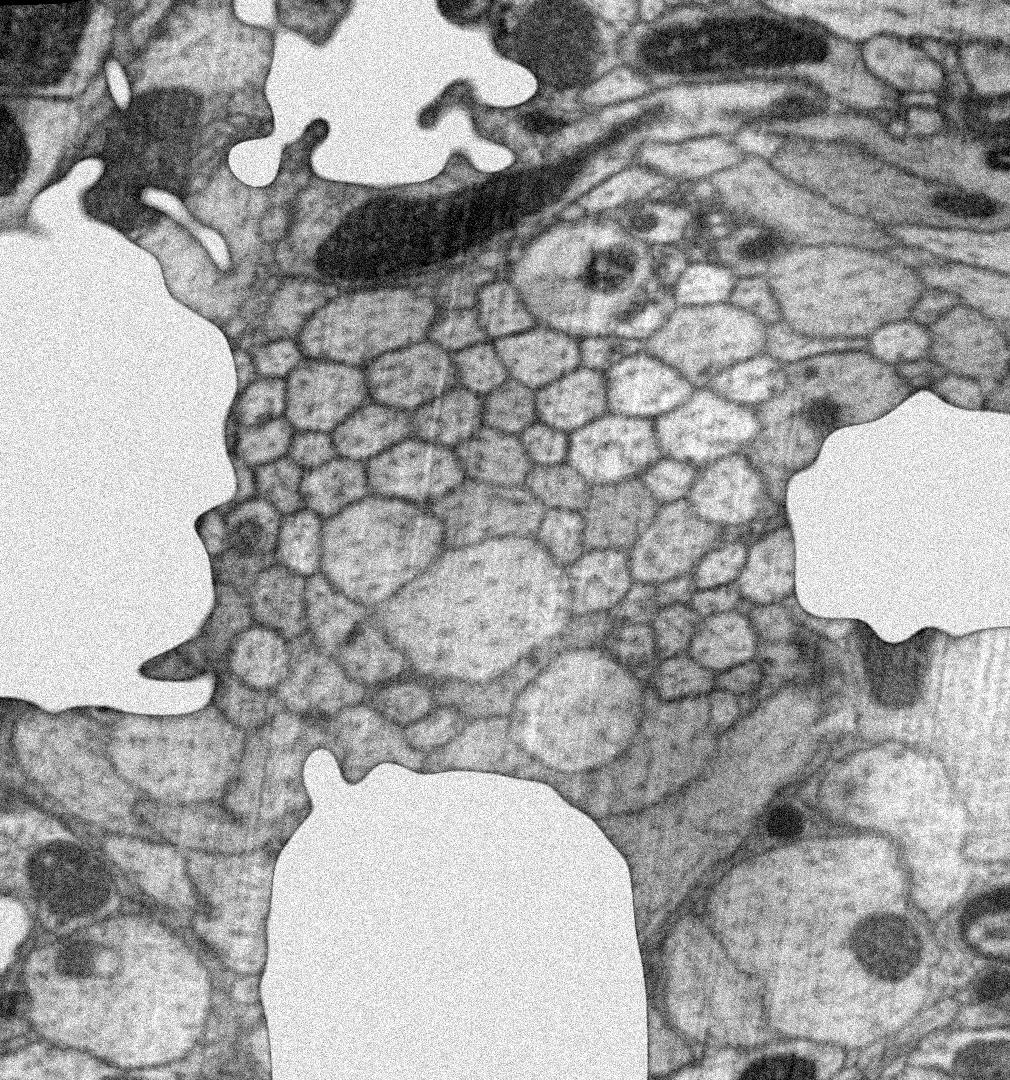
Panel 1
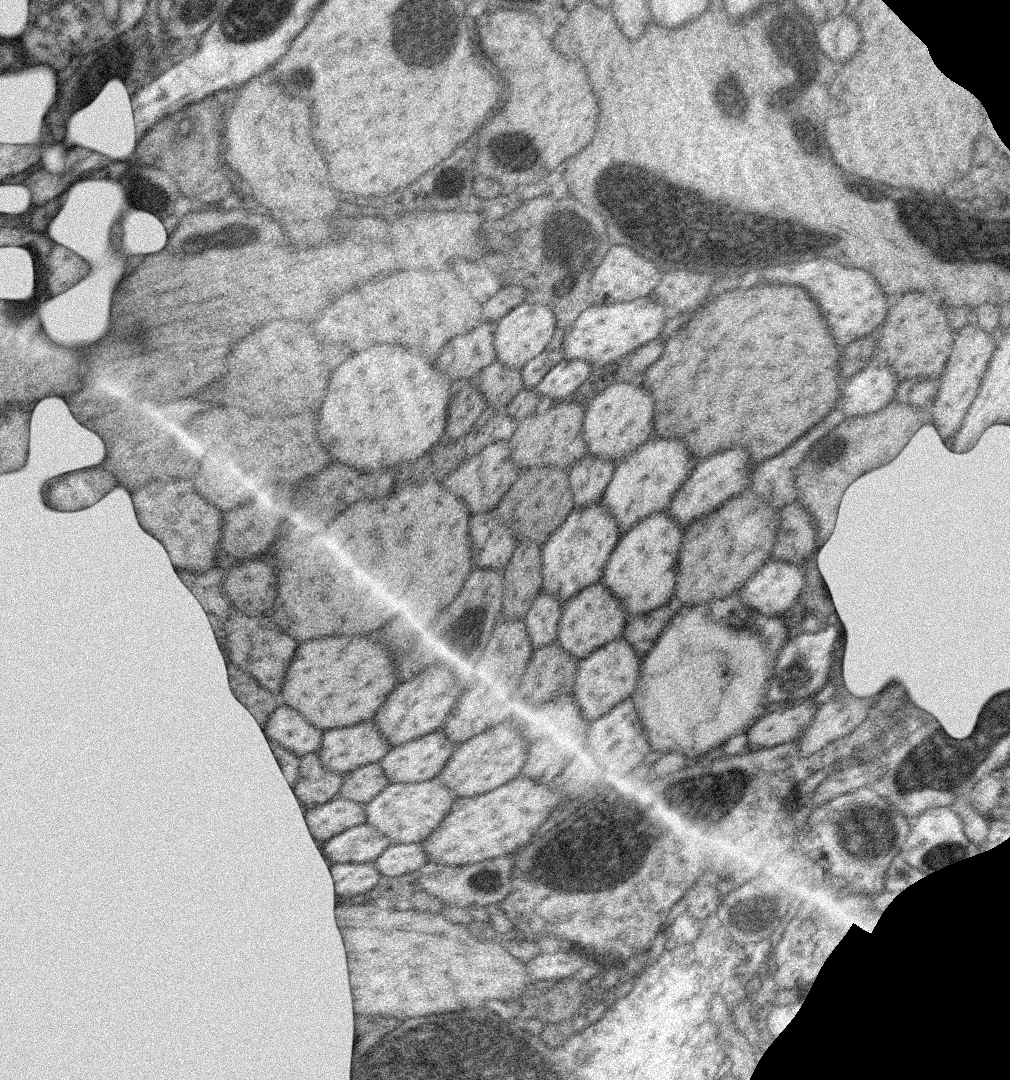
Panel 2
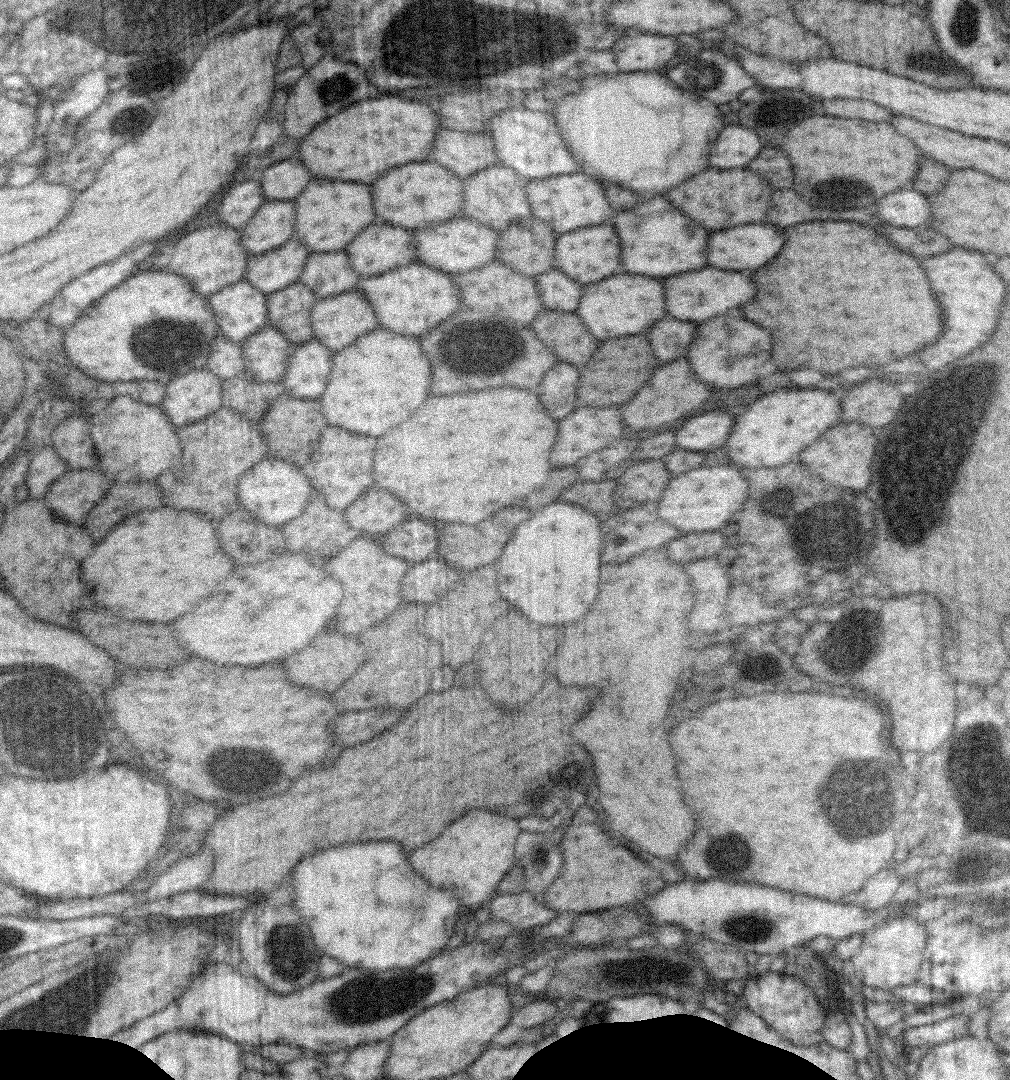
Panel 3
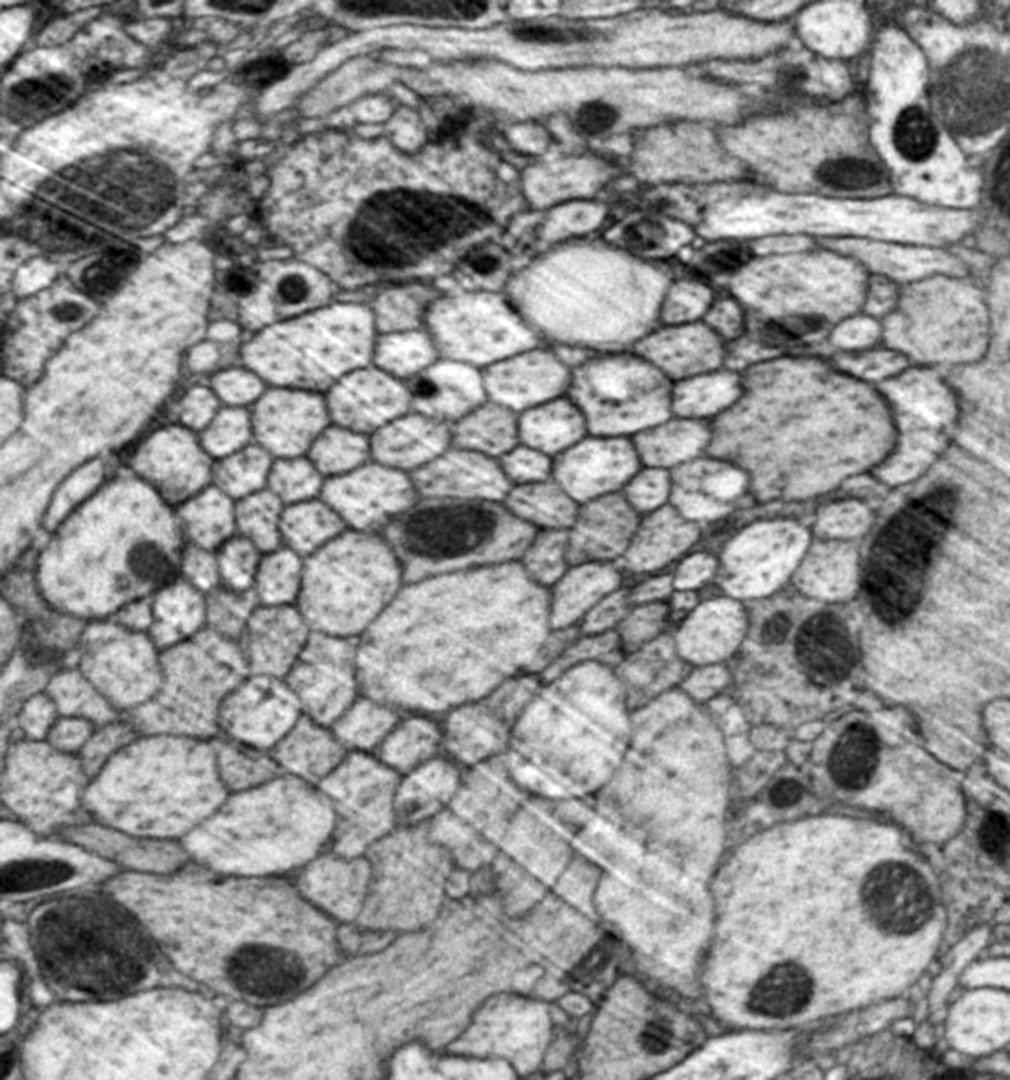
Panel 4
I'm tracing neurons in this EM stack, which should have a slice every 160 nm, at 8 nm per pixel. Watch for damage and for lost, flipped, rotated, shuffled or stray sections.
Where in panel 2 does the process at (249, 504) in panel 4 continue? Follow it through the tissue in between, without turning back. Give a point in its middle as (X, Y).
(319, 784)

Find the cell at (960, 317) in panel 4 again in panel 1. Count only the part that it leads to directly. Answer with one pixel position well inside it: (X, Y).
(963, 340)

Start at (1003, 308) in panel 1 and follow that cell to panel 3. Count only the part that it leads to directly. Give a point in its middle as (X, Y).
(953, 150)

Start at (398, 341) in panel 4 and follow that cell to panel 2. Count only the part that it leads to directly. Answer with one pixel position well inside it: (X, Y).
(550, 755)

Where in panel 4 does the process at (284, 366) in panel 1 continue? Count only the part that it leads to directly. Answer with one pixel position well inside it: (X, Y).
(238, 387)

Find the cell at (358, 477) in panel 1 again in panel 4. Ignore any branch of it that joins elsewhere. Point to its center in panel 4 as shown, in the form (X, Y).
(304, 528)

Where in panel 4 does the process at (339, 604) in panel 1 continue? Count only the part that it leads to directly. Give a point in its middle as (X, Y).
(322, 673)

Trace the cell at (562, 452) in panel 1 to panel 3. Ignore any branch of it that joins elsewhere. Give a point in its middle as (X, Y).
(558, 291)

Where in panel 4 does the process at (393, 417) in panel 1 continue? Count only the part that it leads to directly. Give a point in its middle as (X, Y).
(339, 449)

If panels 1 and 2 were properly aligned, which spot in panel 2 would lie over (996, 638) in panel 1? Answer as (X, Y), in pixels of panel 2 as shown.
(719, 128)

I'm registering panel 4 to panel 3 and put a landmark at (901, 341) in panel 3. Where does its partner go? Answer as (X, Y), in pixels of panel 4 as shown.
(879, 461)

